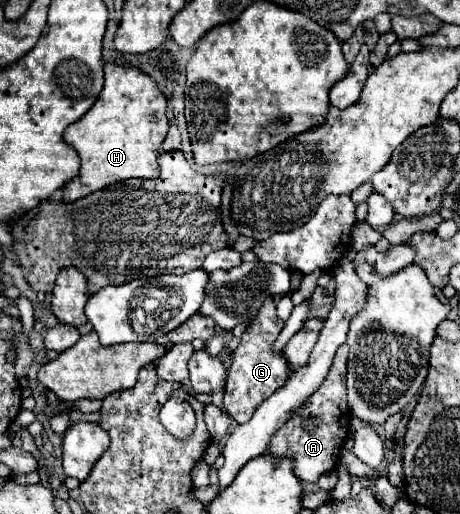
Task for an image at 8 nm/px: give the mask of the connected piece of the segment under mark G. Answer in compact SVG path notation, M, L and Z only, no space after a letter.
M271 299L263 303L263 309L259 309L255 321L251 327L241 335L241 343L233 353L233 361L227 371L227 385L225 385L225 411L237 421L237 423L247 423L255 409L275 393L275 389L283 387L285 381L289 379L287 373L287 361L283 361L281 353L273 351L273 343L283 329L283 321L277 319L275 305Z

